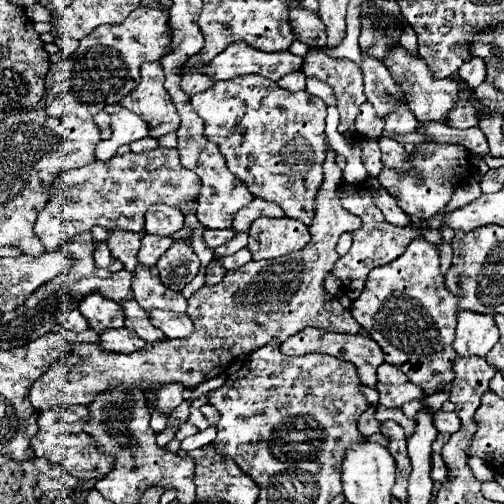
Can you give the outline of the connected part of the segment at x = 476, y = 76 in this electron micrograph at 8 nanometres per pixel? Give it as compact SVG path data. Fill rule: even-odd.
M472 57L468 63L464 63L458 71L458 77L468 85L468 89L476 89L480 87L480 83L484 83L486 79L486 65L480 63L478 57Z

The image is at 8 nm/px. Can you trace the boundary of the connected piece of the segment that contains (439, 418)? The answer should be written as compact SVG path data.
M436 411L434 413L434 425L440 433L454 433L460 429L460 417L456 413L446 413L446 411Z

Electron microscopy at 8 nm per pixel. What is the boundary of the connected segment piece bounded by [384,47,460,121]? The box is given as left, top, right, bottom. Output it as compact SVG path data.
M394 47L390 55L386 57L384 65L390 69L390 73L402 83L402 89L408 99L408 107L414 111L418 121L444 121L446 113L454 109L454 103L458 99L458 81L452 77L446 79L434 79L432 73L428 71L426 63L420 57L412 57L408 51L402 47Z

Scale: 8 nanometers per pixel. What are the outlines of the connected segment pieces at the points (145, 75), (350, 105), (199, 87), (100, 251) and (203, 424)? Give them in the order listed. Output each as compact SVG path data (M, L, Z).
M147 62L142 65L140 73L140 85L128 93L120 105L128 107L148 123L150 137L160 137L176 131L180 117L170 101L168 91L164 89L162 66L159 62Z
M308 51L306 57L304 57L304 67L302 71L306 73L306 77L316 77L320 81L326 81L332 89L334 89L334 95L338 97L338 111L340 111L340 125L338 125L338 131L346 137L354 137L352 131L354 131L354 119L358 115L358 107L366 101L366 95L364 95L364 79L362 79L362 71L356 67L356 71L352 71L354 65L348 61L348 59L332 59L328 57L326 53L322 51Z
M186 69L186 73L182 75L182 81L180 81L180 87L188 93L188 95L196 95L208 87L212 87L214 79L208 79L208 75L204 75L202 71L196 71L196 69Z
M100 243L100 245L96 247L94 261L96 261L96 267L108 269L108 271L120 271L120 269L124 269L124 267L122 267L122 263L110 255L110 249L108 249L108 245L106 245L106 243Z
M202 395L195 399L190 406L188 422L195 425L199 431L203 431L210 426L208 420L199 411L200 407L206 403L208 403L208 395Z

